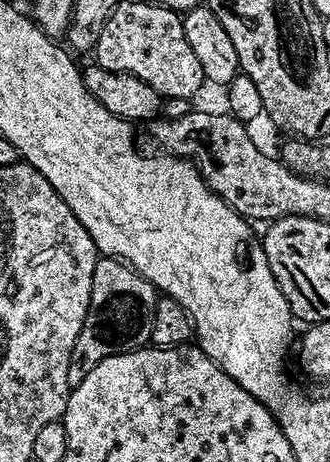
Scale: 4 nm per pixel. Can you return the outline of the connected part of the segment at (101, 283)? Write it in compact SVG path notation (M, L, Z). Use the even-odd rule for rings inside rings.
M117 257L98 258L95 265L95 277L91 277L91 301L87 309L87 317L83 321L83 329L75 341L75 349L71 349L71 365L67 369L67 381L70 388L79 385L99 361L112 355L122 355L128 351L138 351L140 347L150 342L151 335L147 328L152 324L157 313L159 292L150 285L142 275L137 274L132 267L126 265Z

